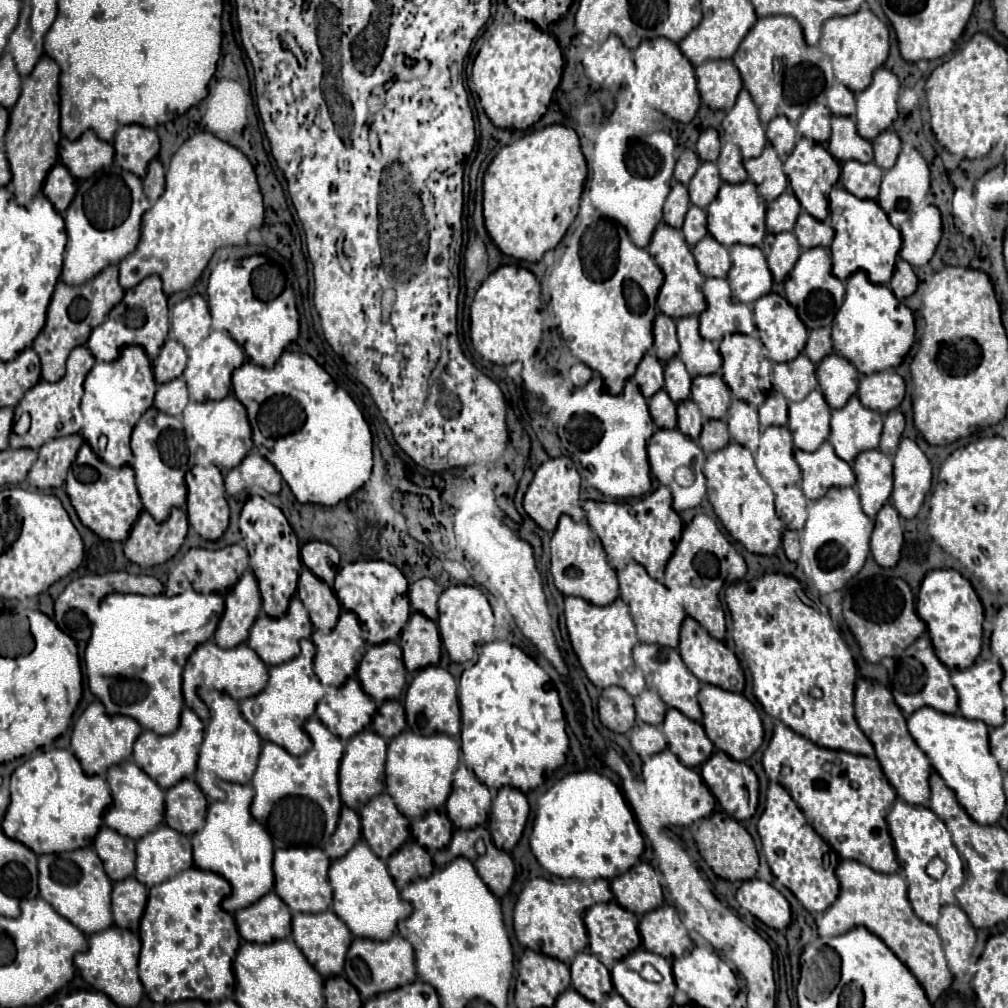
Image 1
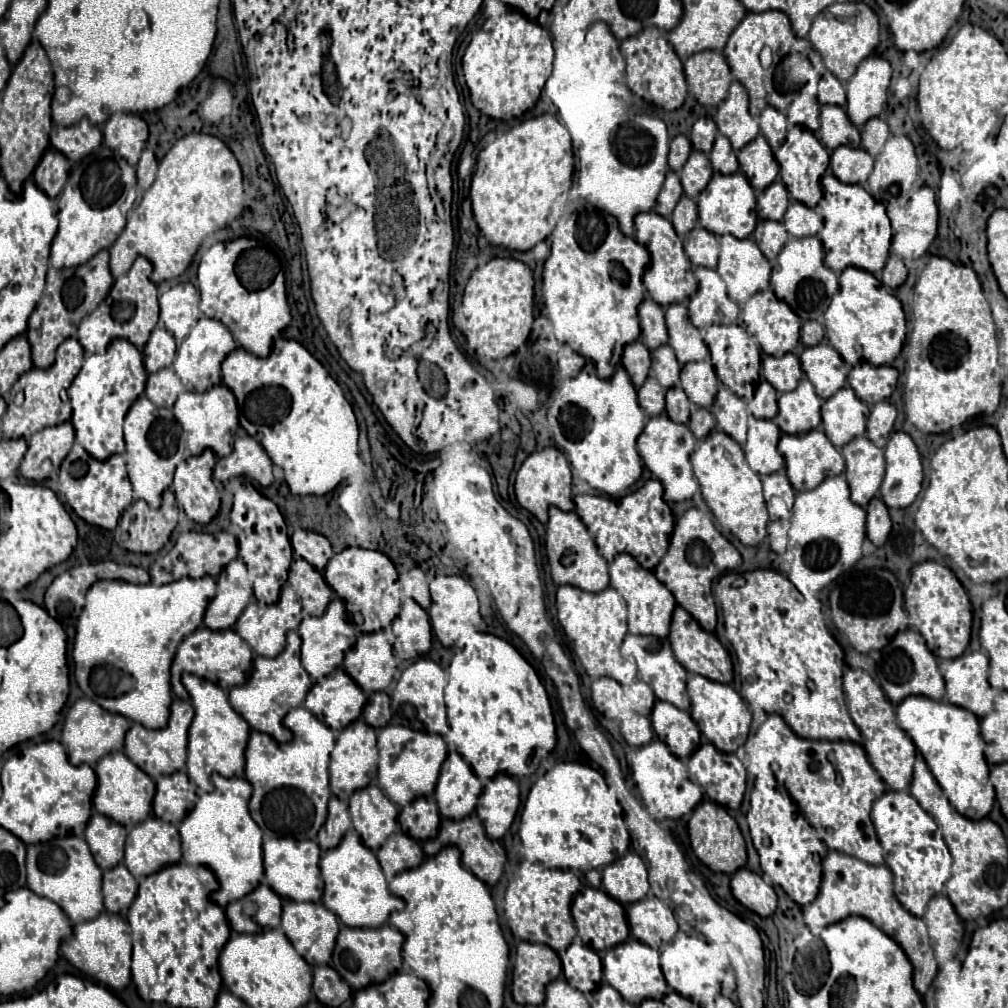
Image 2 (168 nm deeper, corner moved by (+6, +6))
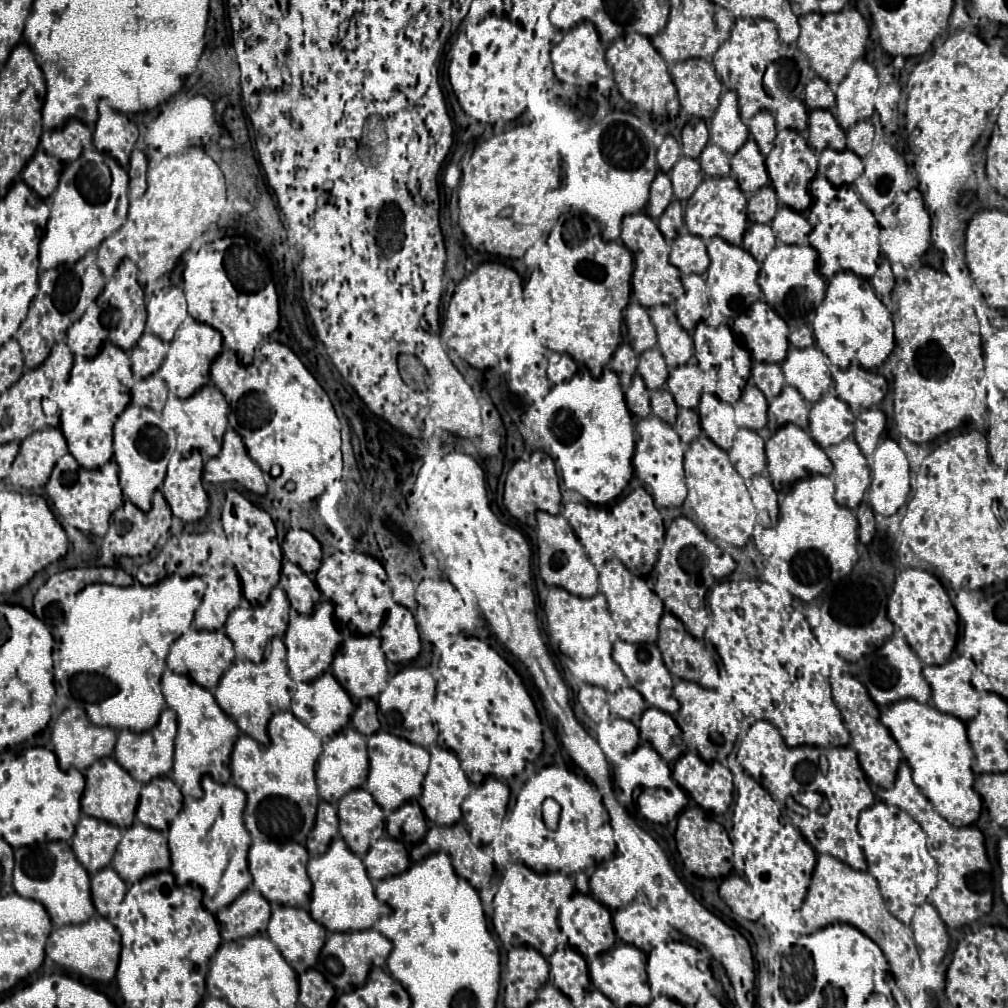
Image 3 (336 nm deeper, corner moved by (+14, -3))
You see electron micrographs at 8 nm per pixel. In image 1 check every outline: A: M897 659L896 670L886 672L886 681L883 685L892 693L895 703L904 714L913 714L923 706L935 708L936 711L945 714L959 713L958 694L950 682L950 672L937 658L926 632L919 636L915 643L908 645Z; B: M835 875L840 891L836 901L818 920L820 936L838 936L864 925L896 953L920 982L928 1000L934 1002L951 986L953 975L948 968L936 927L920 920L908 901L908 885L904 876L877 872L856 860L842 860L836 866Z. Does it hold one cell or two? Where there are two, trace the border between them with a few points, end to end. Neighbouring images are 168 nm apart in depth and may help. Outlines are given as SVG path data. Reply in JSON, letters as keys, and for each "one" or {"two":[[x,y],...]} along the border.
{"A":"one","B":"one"}

